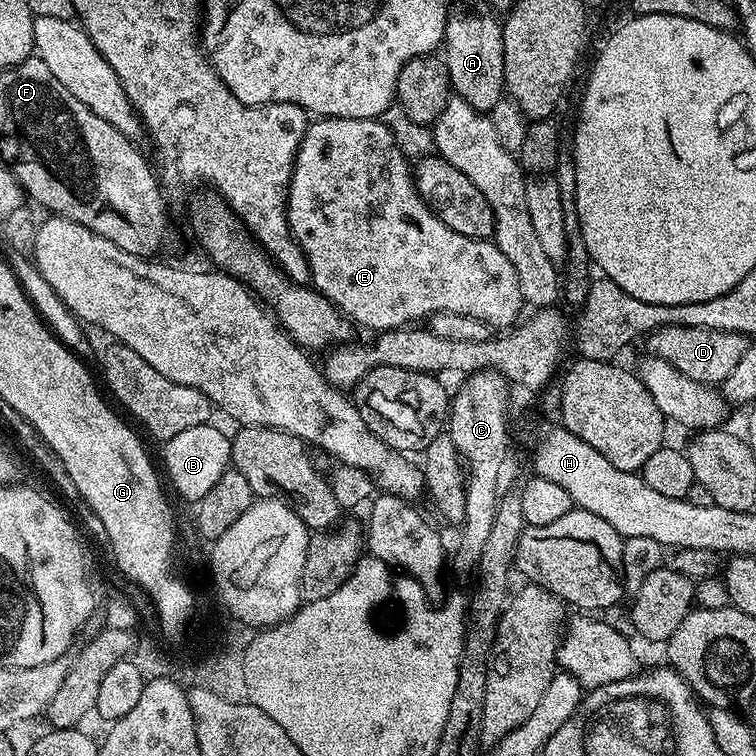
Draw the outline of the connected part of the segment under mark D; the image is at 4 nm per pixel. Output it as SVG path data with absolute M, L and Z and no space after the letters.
M669 324L665 328L658 328L647 337L648 352L662 362L670 362L674 370L686 374L686 378L694 378L694 382L702 382L709 386L720 386L730 377L734 366L746 354L750 343L749 337L737 332L723 332L722 330L706 330L694 326L678 326Z

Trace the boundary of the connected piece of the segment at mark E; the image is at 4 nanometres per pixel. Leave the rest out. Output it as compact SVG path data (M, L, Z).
M316 118L309 123L306 134L300 143L300 149L294 162L292 181L288 187L288 225L292 237L298 242L300 249L306 254L310 266L311 287L320 292L336 309L353 325L375 330L403 328L409 322L420 322L435 312L453 312L454 314L470 314L470 318L478 318L486 322L493 330L508 330L521 319L520 308L525 307L522 290L518 286L518 274L514 274L514 266L506 259L506 254L498 250L491 239L464 237L444 225L435 215L428 201L420 196L416 188L413 165L408 165L409 157L405 155L392 129L383 119L363 120L362 118Z

